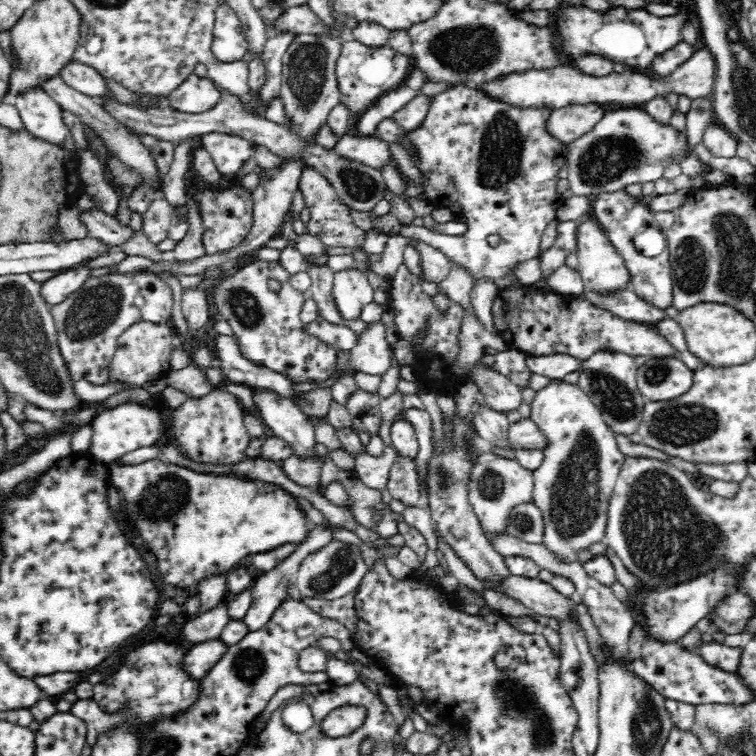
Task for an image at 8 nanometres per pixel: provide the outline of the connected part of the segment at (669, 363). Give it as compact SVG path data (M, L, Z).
M678 355L649 357L643 366L637 368L637 387L648 401L672 400L690 390L694 373Z

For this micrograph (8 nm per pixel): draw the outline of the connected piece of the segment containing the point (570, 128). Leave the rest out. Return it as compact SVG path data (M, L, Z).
M588 104L581 107L565 107L553 110L546 118L547 134L563 145L568 145L594 128L594 124L602 118L608 110L598 108L598 104Z

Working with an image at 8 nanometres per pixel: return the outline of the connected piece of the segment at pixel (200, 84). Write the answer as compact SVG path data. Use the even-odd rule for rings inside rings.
M192 74L186 78L177 91L168 96L170 107L180 112L202 113L210 112L218 106L222 94L210 78L200 78Z

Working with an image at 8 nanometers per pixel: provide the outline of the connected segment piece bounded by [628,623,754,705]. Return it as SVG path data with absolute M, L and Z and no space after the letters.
M638 623L630 633L630 667L644 679L656 692L666 699L674 699L688 704L748 704L754 700L754 694L746 685L739 682L738 676L731 672L713 667L688 649L677 643L654 643L642 638Z

